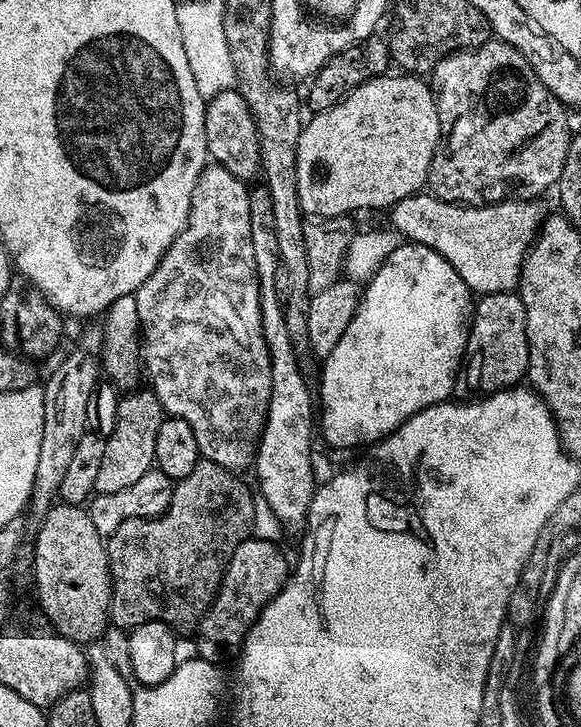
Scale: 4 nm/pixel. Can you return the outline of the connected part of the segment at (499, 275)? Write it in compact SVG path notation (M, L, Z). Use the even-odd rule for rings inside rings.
M419 192L394 204L388 215L390 215L389 225L395 228L403 239L442 254L462 278L465 287L471 289L473 293L488 295L513 291L519 285L525 254L546 218L546 211L544 212L543 206L534 200L506 198L497 204L460 205L438 199L430 192Z

